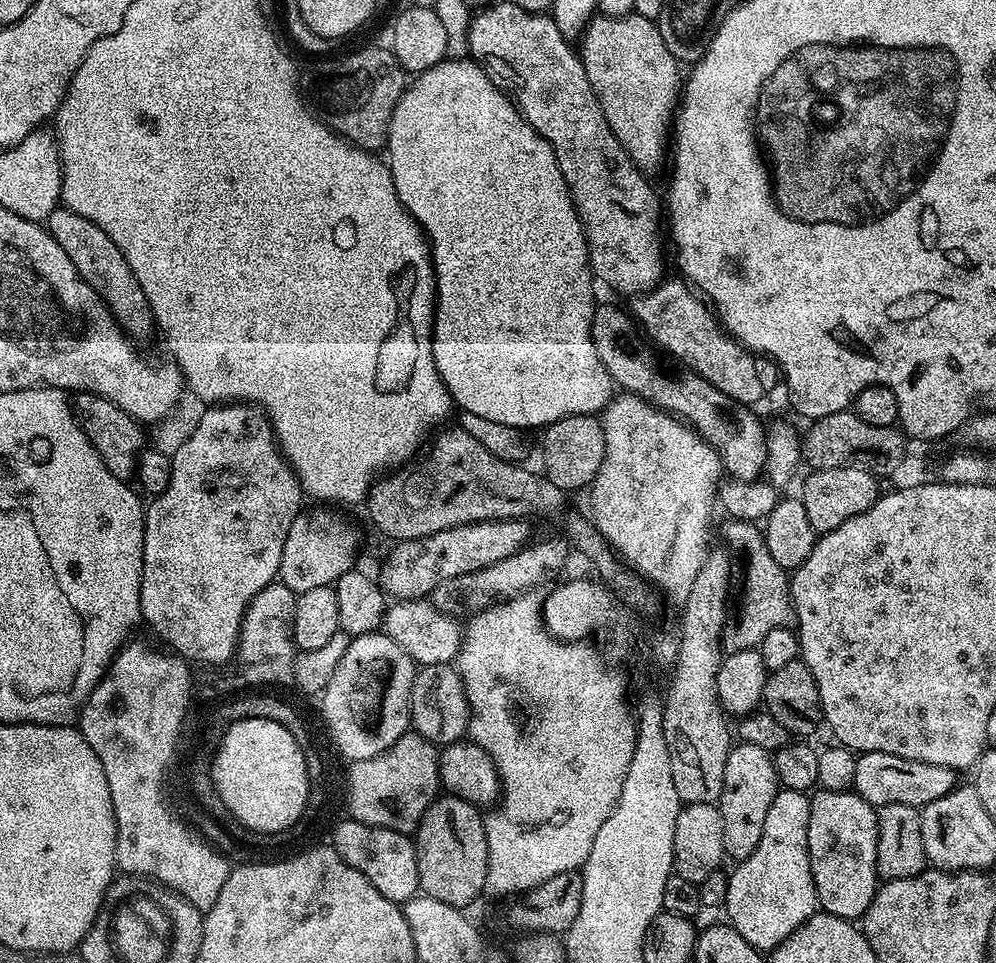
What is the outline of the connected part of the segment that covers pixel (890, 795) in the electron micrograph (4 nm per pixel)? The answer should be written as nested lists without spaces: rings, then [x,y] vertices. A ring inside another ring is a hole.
[[[861,752],[856,757],[852,788],[863,800],[874,806],[882,804],[905,804],[924,809],[930,802],[950,794],[957,787],[957,769],[934,766],[926,762],[914,762],[885,752]]]

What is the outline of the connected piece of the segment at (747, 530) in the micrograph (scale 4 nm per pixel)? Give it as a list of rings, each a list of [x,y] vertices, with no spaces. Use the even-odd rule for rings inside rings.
[[[750,520],[727,521],[724,528],[724,540],[733,553],[741,552],[740,560],[744,563],[744,581],[739,581],[740,605],[735,605],[734,619],[725,627],[722,648],[725,653],[741,652],[751,648],[759,649],[762,638],[770,630],[787,628],[793,623],[792,585],[789,573],[766,550],[764,534],[759,523]],[[736,551],[736,552],[735,552]],[[736,620],[736,621],[735,621]]]

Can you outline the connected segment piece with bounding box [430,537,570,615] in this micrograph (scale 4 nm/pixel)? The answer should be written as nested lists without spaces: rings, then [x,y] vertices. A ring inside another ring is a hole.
[[[563,538],[544,540],[536,545],[526,546],[510,558],[504,559],[494,566],[484,567],[482,570],[472,571],[470,574],[458,575],[440,582],[431,594],[432,605],[448,615],[460,614],[462,610],[469,612],[484,611],[493,604],[503,603],[526,591],[535,589],[548,576],[556,573],[566,562],[569,543]]]

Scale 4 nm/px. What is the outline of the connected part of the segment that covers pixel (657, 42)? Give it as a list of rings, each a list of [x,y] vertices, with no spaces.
[[[597,14],[585,28],[578,44],[578,51],[580,61],[586,70],[586,78],[590,78],[590,86],[594,86],[594,94],[602,106],[602,114],[606,114],[606,122],[614,138],[618,138],[628,157],[636,163],[641,172],[651,174],[663,160],[665,163],[666,149],[670,144],[670,129],[673,127],[674,117],[682,99],[682,65],[674,58],[674,54],[670,54],[670,50],[666,50],[659,23],[635,14]]]

